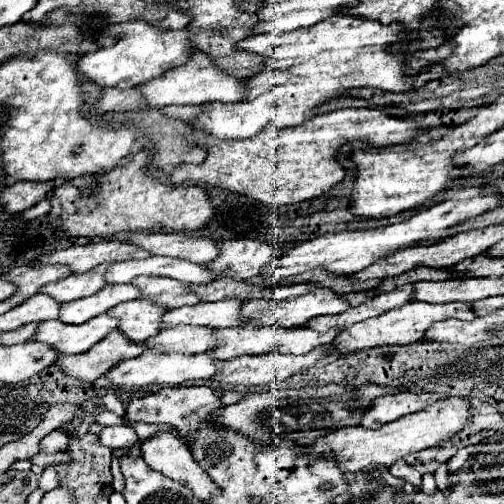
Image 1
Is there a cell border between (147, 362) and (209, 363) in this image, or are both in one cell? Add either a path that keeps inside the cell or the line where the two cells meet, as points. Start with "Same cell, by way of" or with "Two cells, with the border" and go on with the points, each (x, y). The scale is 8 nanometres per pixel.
Same cell, by way of (178, 366)

